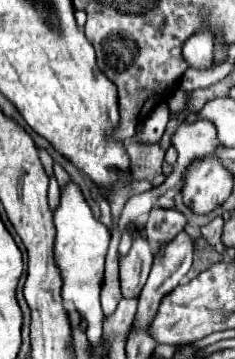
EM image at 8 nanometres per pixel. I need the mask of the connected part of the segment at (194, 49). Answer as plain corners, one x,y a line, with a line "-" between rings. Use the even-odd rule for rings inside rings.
206,27
190,35
184,41
184,49
182,49
186,63
192,69
202,69
202,71
210,69
212,67
212,43
214,43
214,35

